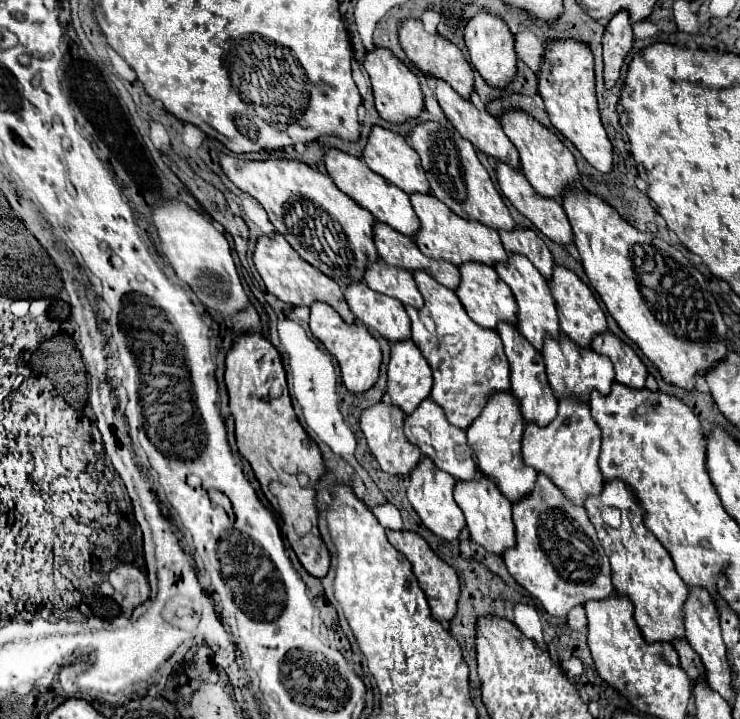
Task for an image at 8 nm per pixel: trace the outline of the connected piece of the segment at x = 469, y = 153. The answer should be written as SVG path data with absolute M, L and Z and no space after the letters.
M427 121L427 123L417 125L409 139L411 139L413 149L421 157L433 197L443 201L453 213L461 215L463 219L479 221L497 231L499 229L511 231L515 227L515 221L509 209L505 207L501 195L495 191L495 185L489 173L479 163L475 147L469 141L465 141L461 135L457 135L457 131L447 131L445 127L433 121Z

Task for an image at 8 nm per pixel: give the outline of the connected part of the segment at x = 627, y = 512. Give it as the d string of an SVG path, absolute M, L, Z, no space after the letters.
M617 481L605 483L599 497L589 497L585 501L585 511L597 529L605 555L609 555L615 593L633 603L635 621L643 633L643 639L649 643L671 643L675 639L683 639L683 605L689 597L689 589L677 575L669 551L645 527L641 507L637 507L637 499L629 495L629 487Z

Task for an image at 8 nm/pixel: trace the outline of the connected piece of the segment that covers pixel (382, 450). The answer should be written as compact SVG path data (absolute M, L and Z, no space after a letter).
M383 401L373 407L367 407L361 413L361 431L367 439L367 445L373 457L377 459L379 467L389 475L409 475L421 461L421 451L417 451L417 447L413 447L403 435L403 421L405 413L399 407L387 405Z

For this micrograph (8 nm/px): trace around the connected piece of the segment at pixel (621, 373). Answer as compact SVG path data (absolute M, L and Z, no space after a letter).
M607 331L607 333L593 339L591 349L595 353L611 359L611 363L615 367L615 381L617 383L631 387L631 389L645 387L645 379L647 379L645 365L641 363L637 353L627 343L623 343L619 337L615 337L613 333Z

